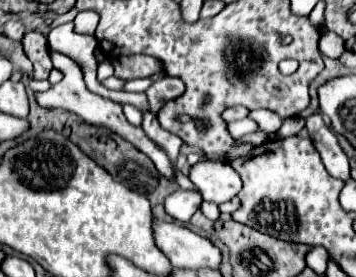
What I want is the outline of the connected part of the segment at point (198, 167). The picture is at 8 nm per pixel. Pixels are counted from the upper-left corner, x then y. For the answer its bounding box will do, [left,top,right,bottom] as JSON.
[189,162,243,204]

